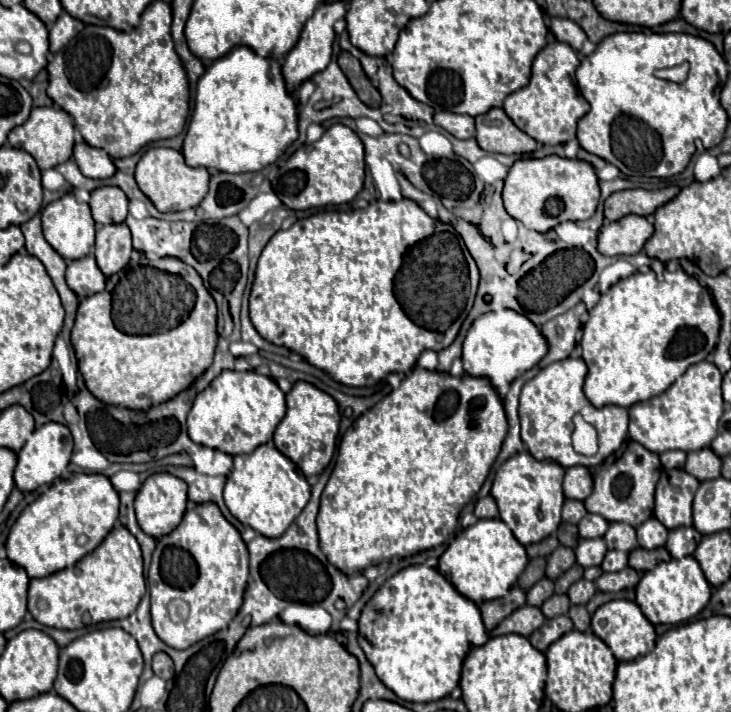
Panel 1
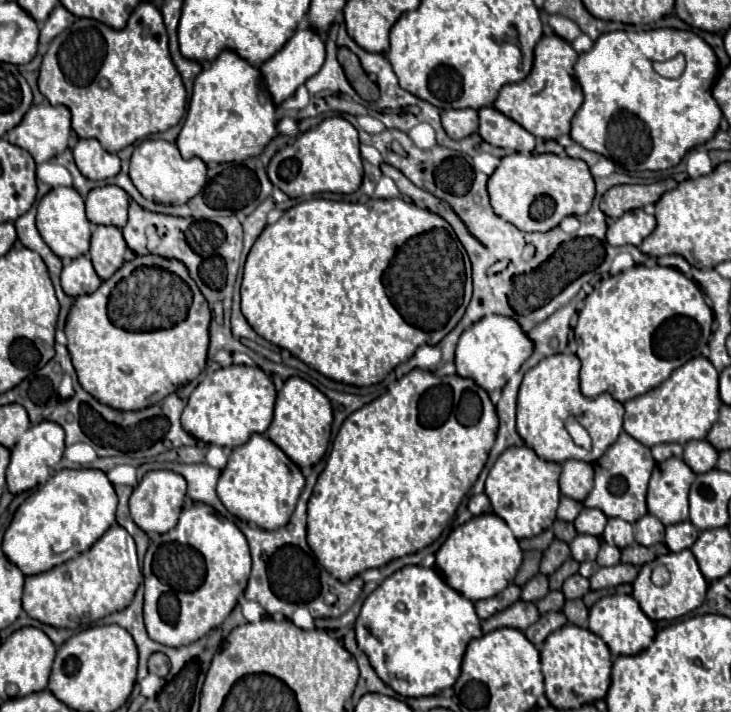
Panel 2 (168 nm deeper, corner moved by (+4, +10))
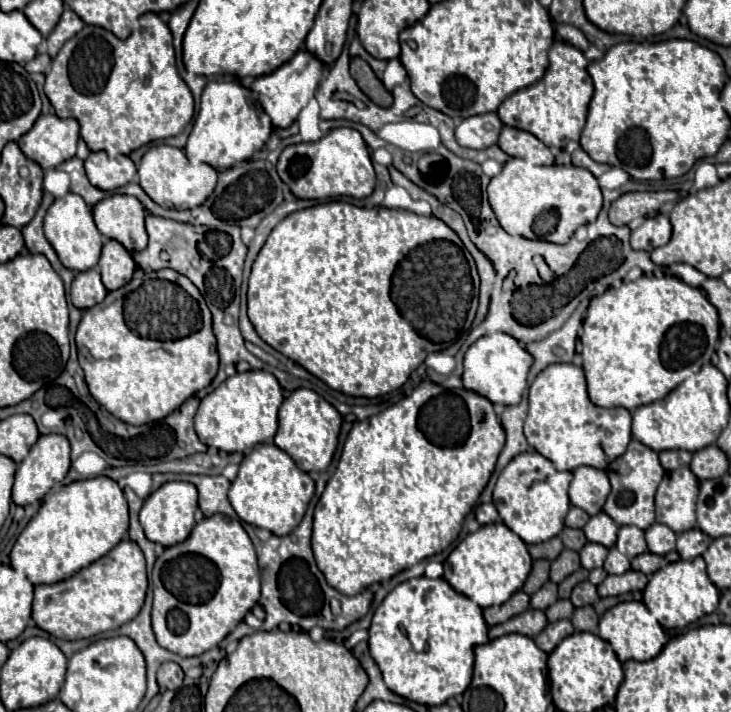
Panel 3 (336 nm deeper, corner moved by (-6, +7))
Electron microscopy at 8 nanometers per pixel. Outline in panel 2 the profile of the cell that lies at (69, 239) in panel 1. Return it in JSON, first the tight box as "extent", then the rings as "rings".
{"extent":[36,186,90,258],"rings":[[[68,186],[52,188],[40,202],[38,202],[38,214],[36,214],[36,228],[44,242],[50,246],[50,250],[58,258],[78,258],[88,254],[90,250],[90,222],[84,212],[84,200],[82,196]]]}

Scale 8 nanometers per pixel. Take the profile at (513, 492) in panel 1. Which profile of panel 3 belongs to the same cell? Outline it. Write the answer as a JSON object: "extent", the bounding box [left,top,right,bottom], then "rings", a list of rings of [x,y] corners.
{"extent":[494,453,572,545],"rings":[[[540,453],[516,455],[500,473],[494,487],[494,505],[502,521],[528,545],[548,541],[564,529],[564,519],[570,509],[568,485],[572,481],[570,471],[558,471]]]}

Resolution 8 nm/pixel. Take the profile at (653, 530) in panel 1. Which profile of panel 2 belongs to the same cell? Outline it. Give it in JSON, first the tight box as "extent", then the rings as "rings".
{"extent":[634,514,664,546],"rings":[[[646,514],[638,522],[634,522],[634,534],[636,542],[640,542],[642,546],[654,546],[664,540],[664,524],[656,516]]]}

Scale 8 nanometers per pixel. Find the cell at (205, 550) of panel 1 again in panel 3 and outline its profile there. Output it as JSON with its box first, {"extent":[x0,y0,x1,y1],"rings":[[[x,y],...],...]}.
{"extent":[152,515,260,657],"rings":[[[224,515],[204,517],[194,525],[188,539],[166,547],[164,553],[156,559],[152,569],[152,585],[152,629],[158,643],[182,657],[202,655],[204,651],[216,647],[260,599],[260,569],[254,545],[238,519],[226,519]]]}

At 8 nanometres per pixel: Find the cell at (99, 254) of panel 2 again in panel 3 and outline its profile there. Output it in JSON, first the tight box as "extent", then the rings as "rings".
{"extent":[98,239,136,291],"rings":[[[106,239],[98,261],[98,271],[102,275],[104,287],[108,291],[120,289],[122,285],[126,285],[126,281],[130,281],[134,269],[136,263],[132,259],[132,253],[116,239]]]}

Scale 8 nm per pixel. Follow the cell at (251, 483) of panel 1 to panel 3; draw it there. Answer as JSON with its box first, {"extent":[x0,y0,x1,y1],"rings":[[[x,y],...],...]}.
{"extent":[230,445,314,535],"rings":[[[258,445],[240,463],[240,471],[230,485],[230,503],[244,523],[272,531],[274,535],[292,533],[302,521],[314,495],[314,481],[276,445]]]}

